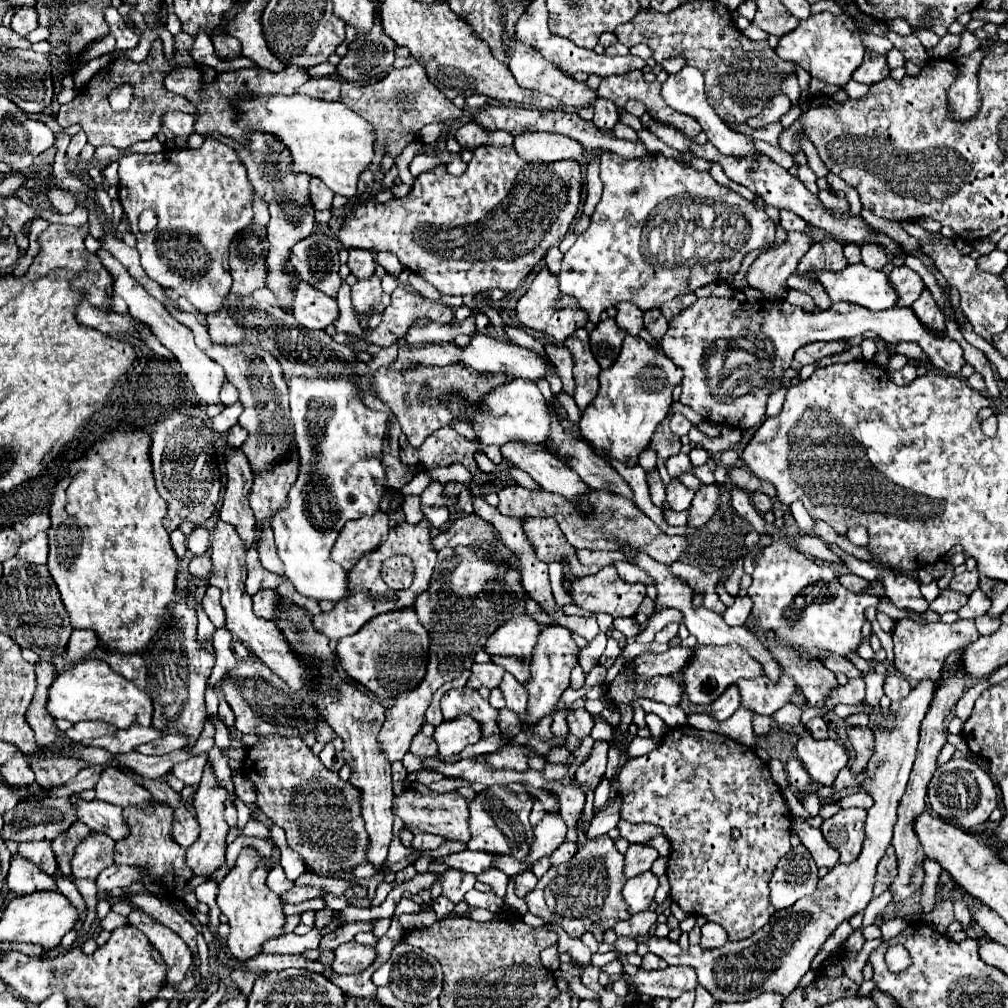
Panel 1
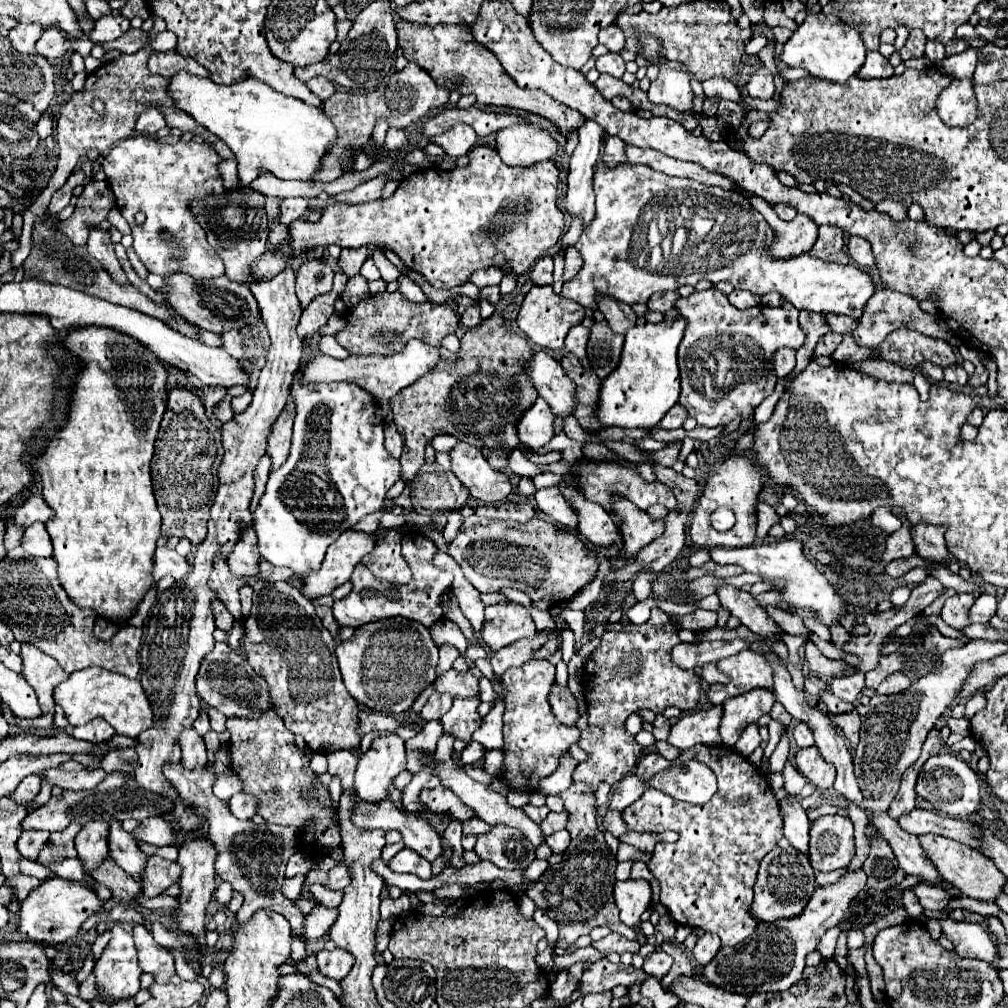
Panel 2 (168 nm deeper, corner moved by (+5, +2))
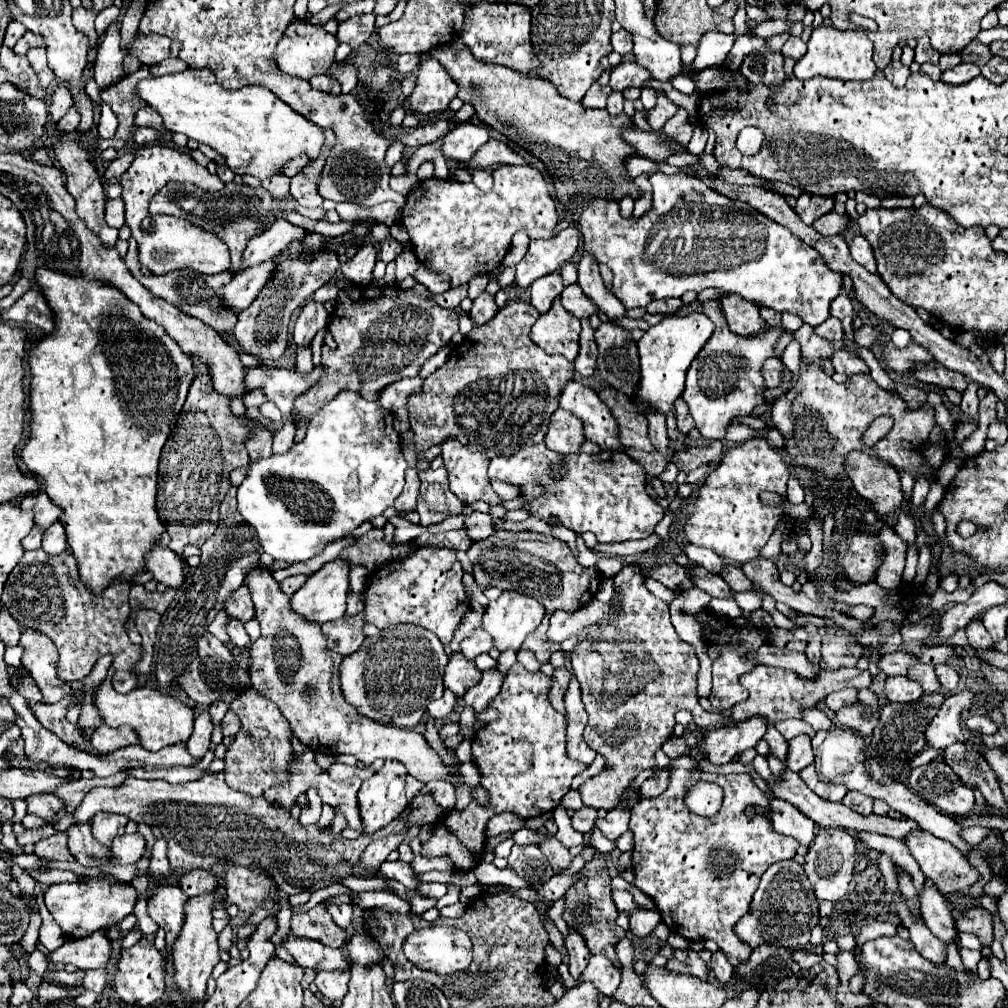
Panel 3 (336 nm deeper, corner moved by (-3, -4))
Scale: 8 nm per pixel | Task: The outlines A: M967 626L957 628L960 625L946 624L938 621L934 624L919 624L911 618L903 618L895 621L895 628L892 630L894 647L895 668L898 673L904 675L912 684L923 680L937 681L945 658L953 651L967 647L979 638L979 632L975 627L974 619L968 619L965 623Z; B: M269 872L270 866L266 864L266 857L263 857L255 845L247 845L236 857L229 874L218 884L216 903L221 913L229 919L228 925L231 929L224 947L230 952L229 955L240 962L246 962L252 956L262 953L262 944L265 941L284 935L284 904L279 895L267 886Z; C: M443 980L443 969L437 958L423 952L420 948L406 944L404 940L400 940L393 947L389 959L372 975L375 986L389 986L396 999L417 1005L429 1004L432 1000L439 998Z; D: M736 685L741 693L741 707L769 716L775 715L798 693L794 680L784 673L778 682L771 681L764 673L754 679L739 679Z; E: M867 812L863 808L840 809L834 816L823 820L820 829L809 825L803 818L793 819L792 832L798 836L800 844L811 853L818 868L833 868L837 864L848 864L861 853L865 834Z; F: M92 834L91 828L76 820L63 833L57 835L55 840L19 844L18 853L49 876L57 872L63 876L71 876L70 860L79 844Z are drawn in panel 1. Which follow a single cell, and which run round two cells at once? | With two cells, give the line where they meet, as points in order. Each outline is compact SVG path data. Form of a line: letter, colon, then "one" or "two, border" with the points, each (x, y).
A: one
B: one
C: one
D: one
E: two, border (820, 828), (823, 837), (838, 851), (840, 863)
F: two, border (51, 841), (50, 846), (59, 872)

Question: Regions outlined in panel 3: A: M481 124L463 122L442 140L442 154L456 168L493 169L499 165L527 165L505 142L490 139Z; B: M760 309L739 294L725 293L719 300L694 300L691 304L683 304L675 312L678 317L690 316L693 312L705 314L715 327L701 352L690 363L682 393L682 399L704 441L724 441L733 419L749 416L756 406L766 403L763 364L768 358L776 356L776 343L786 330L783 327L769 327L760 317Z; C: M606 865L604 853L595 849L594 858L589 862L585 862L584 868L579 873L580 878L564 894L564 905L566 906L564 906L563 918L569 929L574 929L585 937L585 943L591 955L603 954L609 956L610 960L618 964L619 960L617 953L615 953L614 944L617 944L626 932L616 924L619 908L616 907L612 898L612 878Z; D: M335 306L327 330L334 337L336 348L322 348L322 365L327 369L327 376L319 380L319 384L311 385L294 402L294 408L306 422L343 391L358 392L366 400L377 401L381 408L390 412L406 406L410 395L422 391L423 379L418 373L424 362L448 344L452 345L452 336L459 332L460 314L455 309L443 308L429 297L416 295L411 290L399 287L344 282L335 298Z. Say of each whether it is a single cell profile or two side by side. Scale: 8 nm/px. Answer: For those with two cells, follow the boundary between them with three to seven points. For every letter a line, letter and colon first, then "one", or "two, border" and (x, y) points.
A: two, border (489, 138), (473, 154), (467, 164), (458, 162), (455, 165)
B: two, border (719, 300), (719, 309), (726, 325), (736, 334), (755, 334), (763, 327), (768, 327)
C: one
D: two, border (417, 375), (388, 383), (377, 394), (377, 400)

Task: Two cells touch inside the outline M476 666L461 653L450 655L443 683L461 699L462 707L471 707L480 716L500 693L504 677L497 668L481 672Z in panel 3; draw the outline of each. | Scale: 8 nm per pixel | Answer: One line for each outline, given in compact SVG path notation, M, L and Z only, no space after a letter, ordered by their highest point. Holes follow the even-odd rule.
M461 653L450 655L443 677L445 689L452 691L457 698L463 698L481 680L481 670L476 666Z
M495 669L482 671L481 680L470 688L461 698L462 707L471 707L473 714L480 716L482 712L491 707L493 700L500 693L504 680L501 672Z

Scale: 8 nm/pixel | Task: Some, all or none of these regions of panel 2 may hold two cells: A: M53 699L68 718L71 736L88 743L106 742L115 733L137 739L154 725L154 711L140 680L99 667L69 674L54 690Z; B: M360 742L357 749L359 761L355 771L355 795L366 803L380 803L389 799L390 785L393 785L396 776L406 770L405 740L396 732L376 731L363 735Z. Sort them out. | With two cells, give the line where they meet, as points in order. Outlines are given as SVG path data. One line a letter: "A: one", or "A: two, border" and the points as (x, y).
A: two, border (70, 728), (85, 724), (95, 717), (101, 717), (115, 732)
B: two, border (388, 734), (384, 737), (376, 738), (360, 759)

